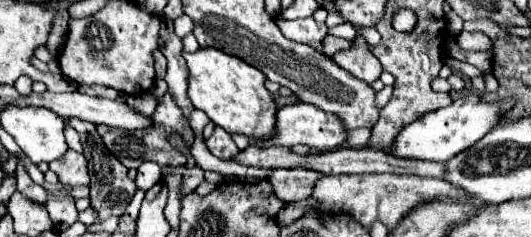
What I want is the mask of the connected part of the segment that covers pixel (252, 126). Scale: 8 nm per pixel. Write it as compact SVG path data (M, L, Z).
M200 48L192 54L184 52L184 58L190 70L188 96L198 110L204 110L216 126L222 126L230 134L244 134L252 140L274 138L278 106L266 90L266 78L260 70L216 48Z

